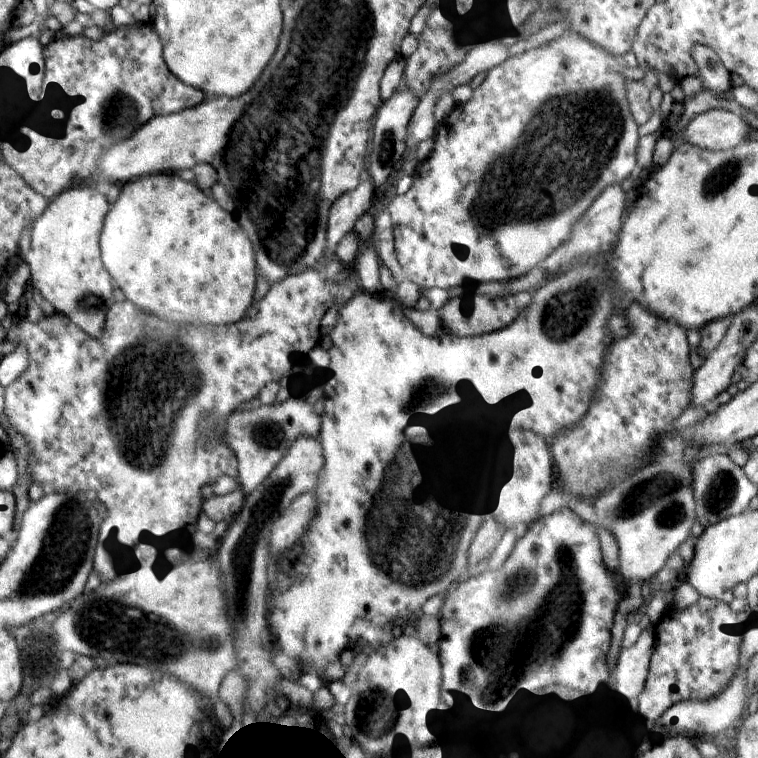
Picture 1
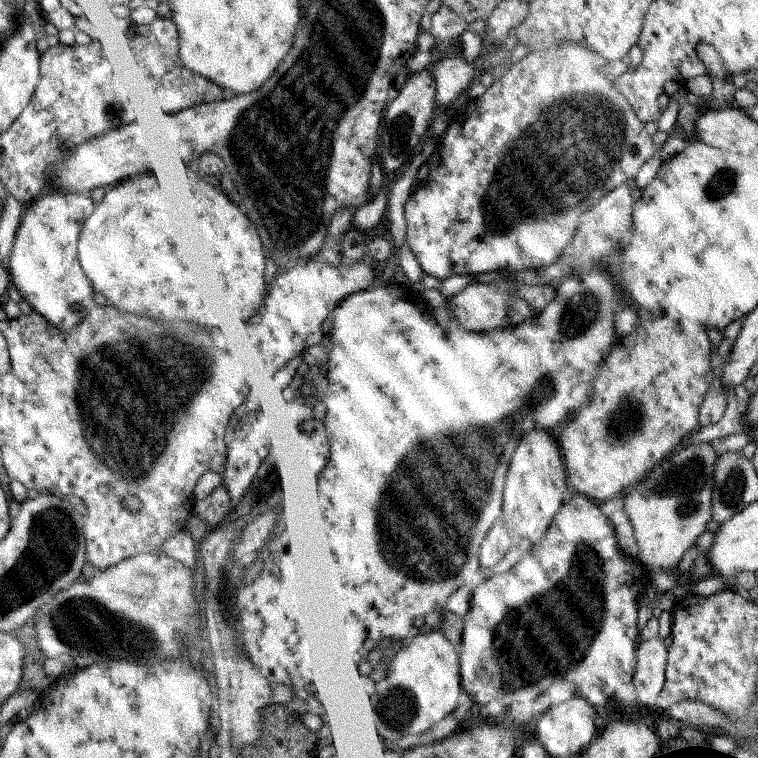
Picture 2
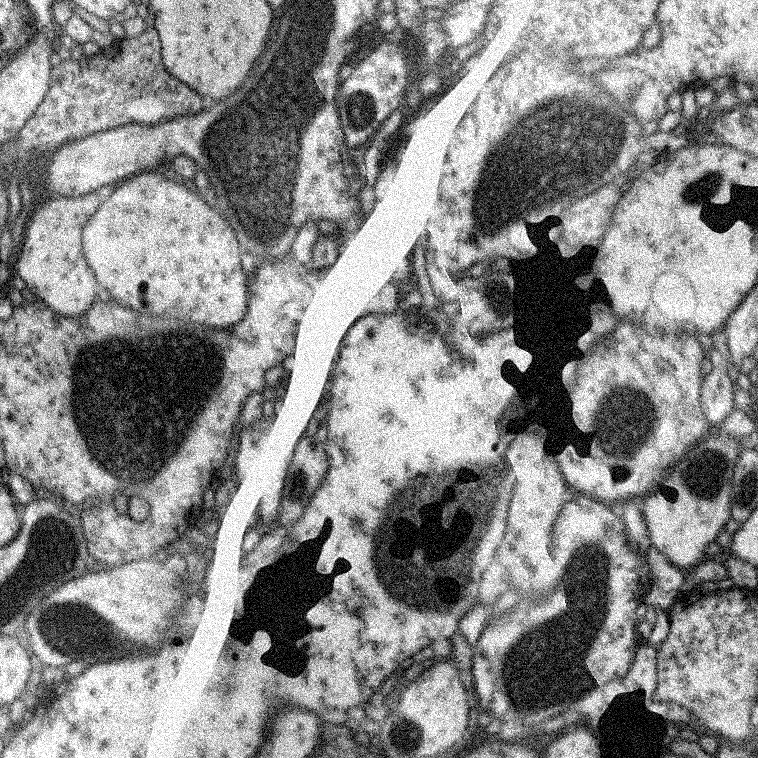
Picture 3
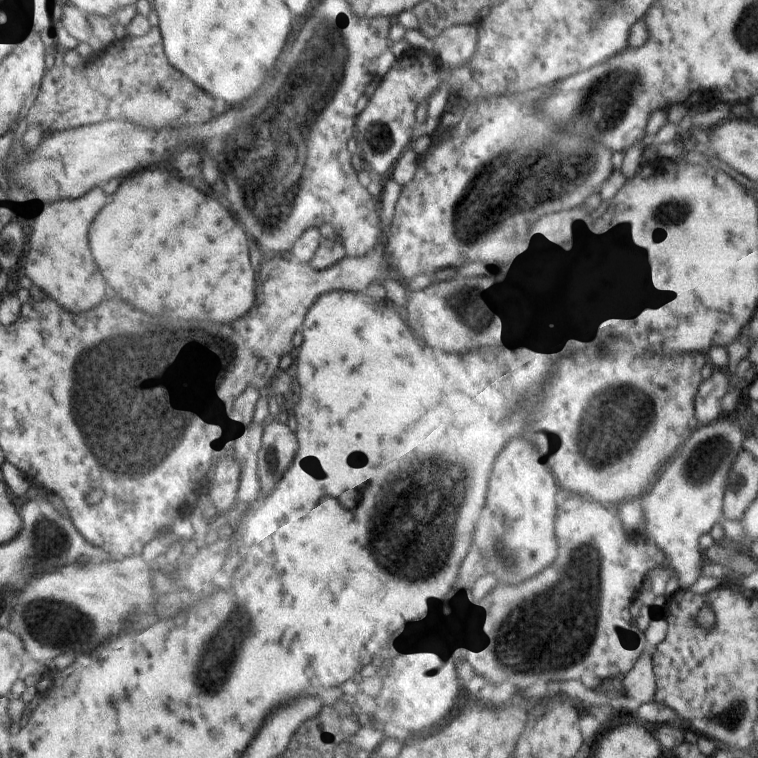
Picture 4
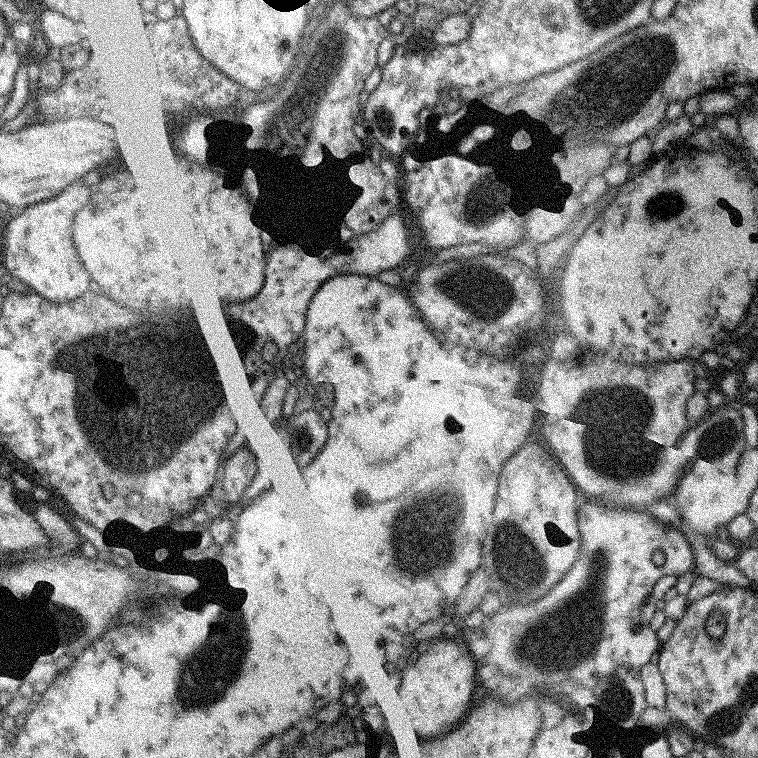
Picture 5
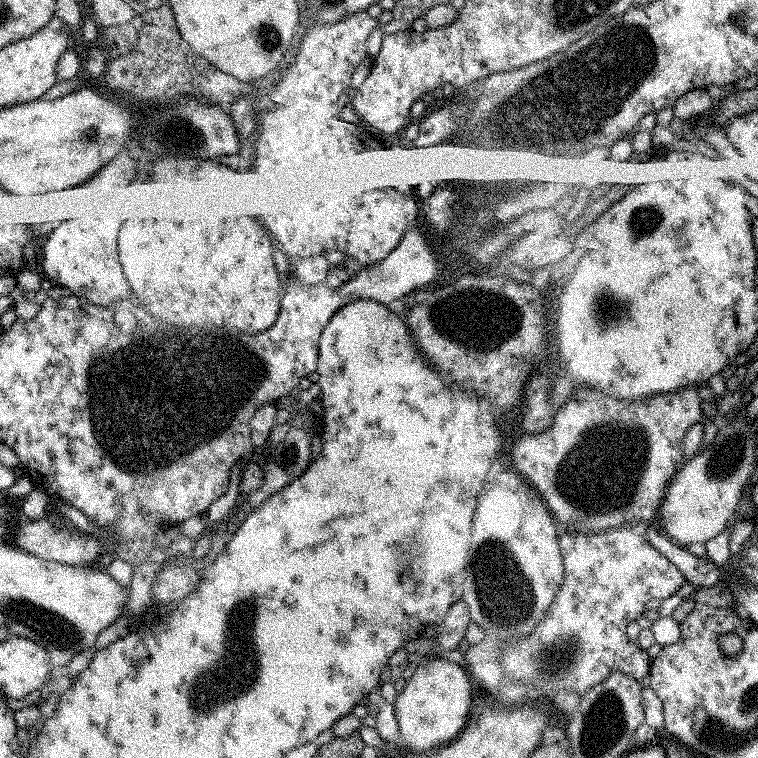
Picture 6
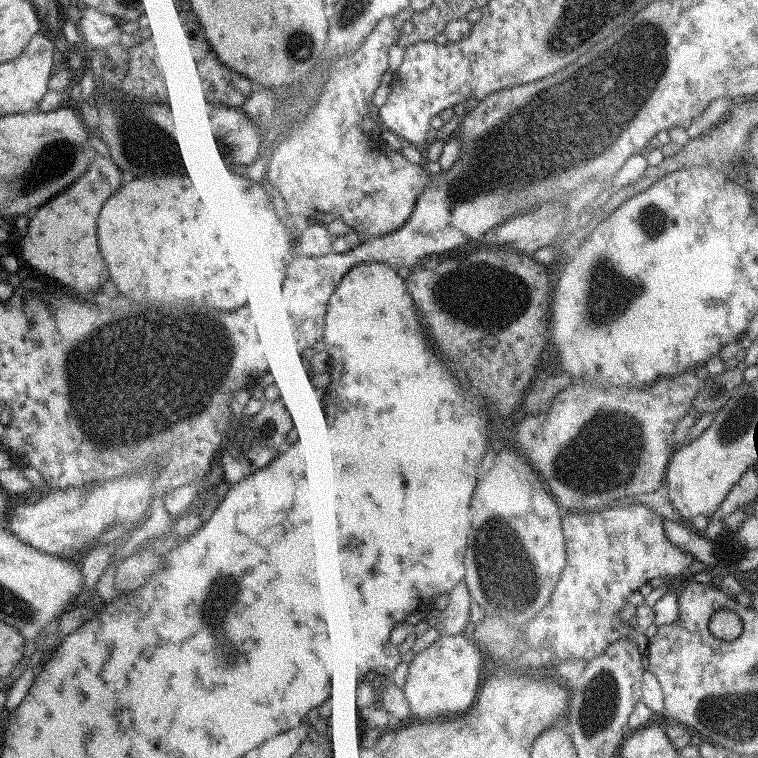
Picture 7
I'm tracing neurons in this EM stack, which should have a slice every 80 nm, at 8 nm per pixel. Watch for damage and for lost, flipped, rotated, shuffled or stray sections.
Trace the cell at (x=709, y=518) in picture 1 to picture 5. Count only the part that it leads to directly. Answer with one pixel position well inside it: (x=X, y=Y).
(x=753, y=465)

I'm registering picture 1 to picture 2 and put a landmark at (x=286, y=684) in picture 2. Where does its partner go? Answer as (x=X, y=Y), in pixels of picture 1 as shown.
(x=304, y=678)

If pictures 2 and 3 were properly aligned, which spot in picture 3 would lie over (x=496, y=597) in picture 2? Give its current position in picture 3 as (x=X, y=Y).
(x=503, y=626)

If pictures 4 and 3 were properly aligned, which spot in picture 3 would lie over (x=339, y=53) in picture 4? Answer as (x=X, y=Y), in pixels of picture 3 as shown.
(x=315, y=20)

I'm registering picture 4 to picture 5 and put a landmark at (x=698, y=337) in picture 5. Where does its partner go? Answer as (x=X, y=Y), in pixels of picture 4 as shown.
(x=711, y=337)

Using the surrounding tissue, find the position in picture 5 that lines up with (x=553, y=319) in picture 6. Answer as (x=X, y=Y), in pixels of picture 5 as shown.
(x=546, y=295)

